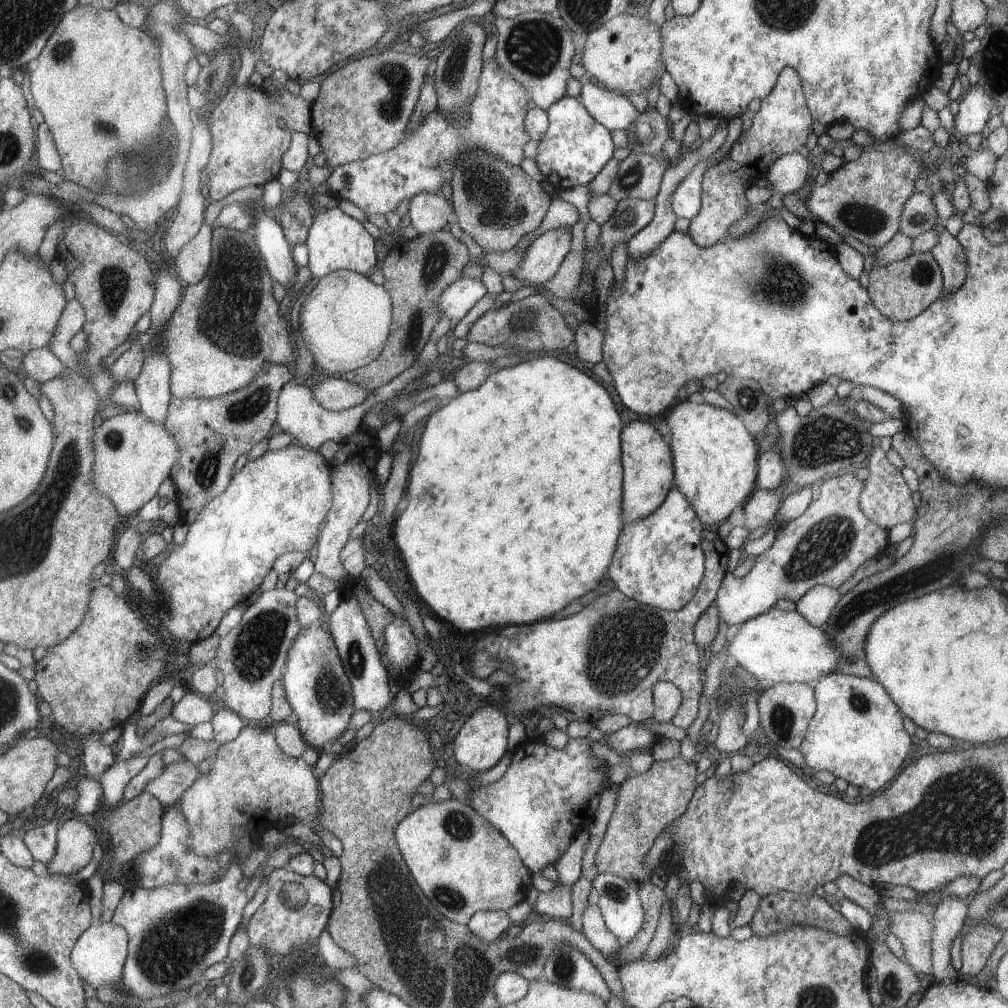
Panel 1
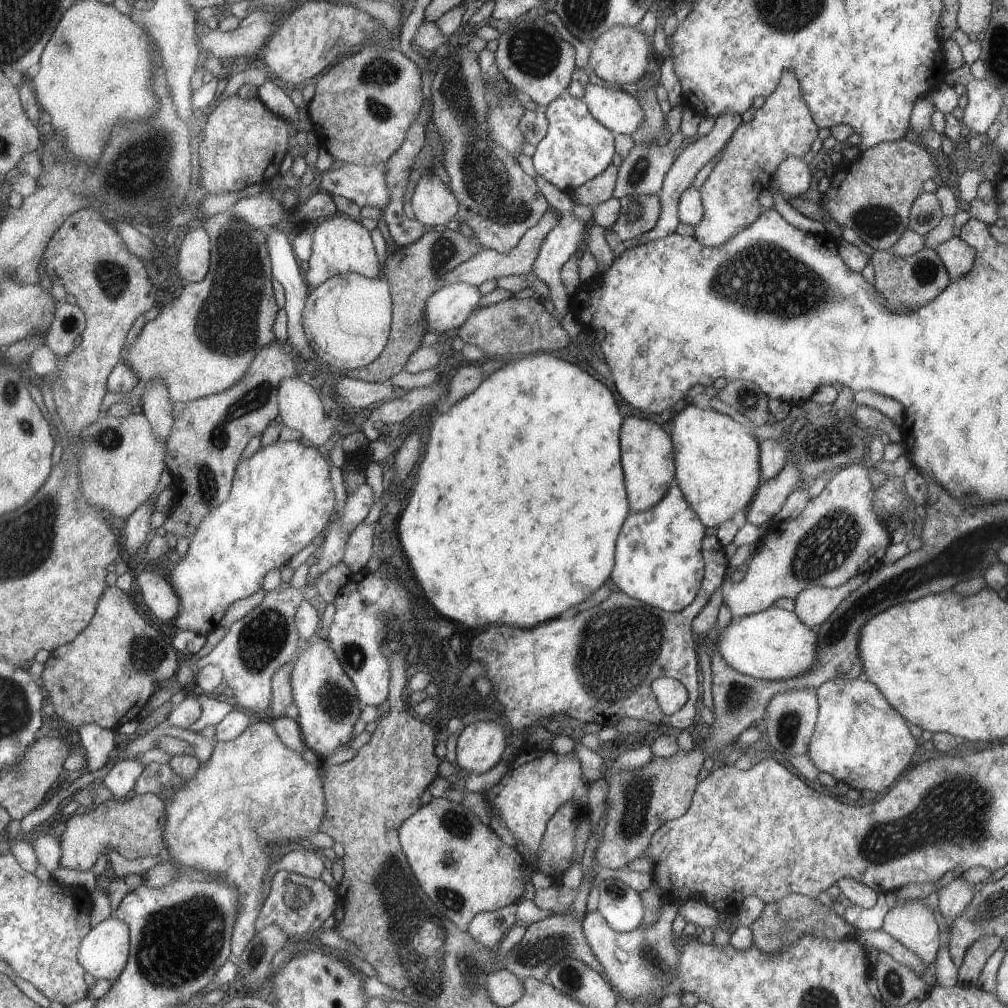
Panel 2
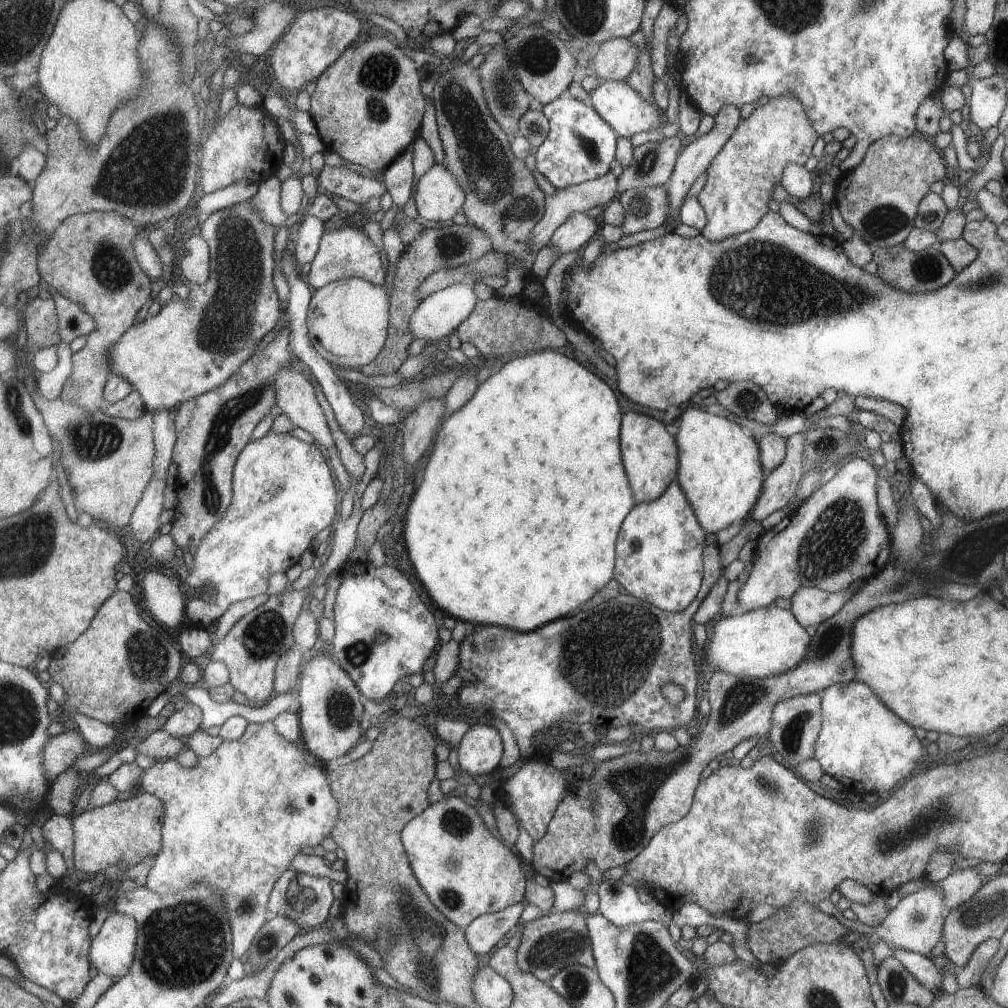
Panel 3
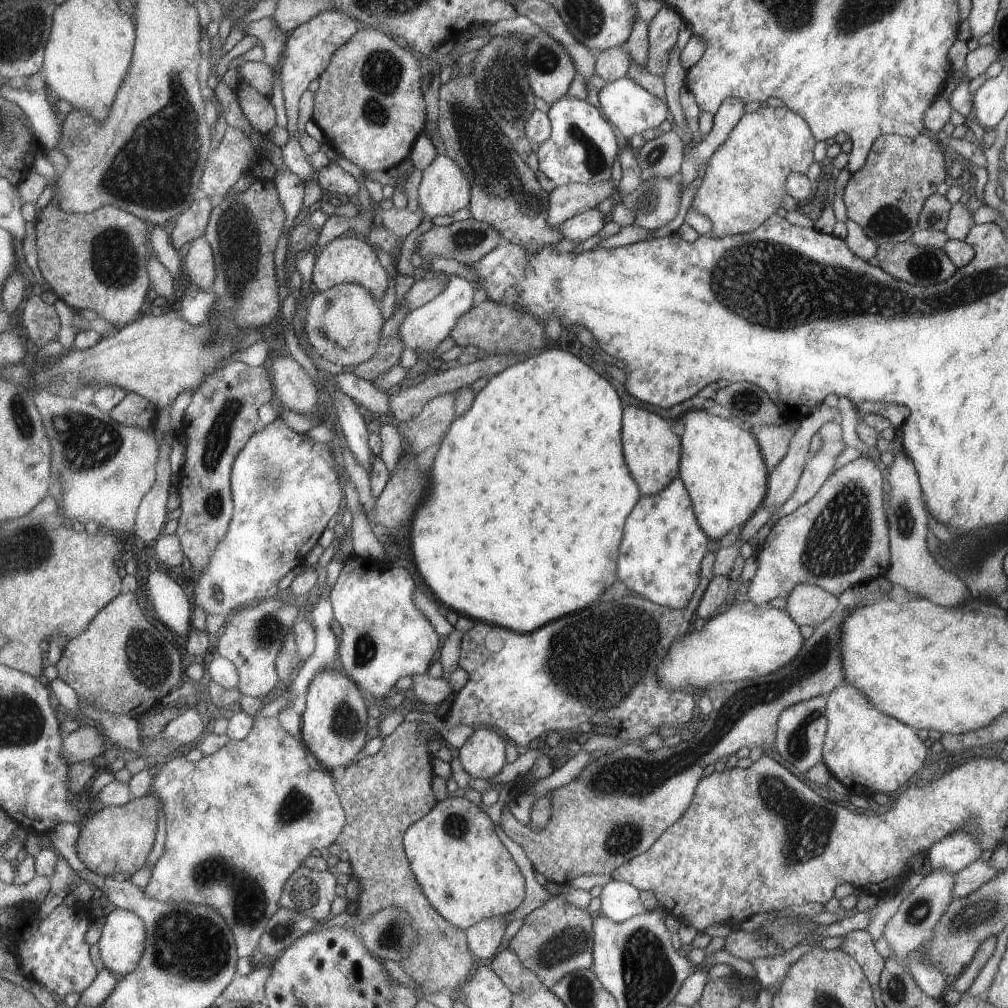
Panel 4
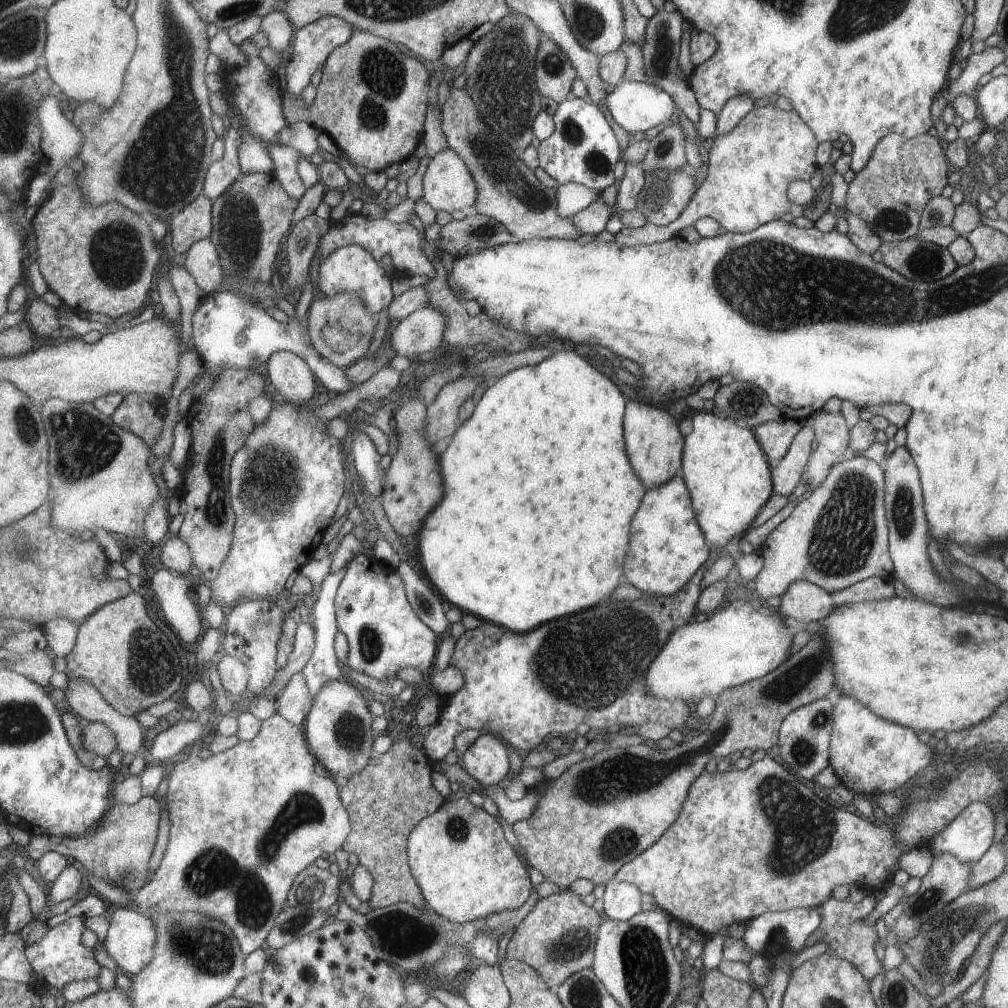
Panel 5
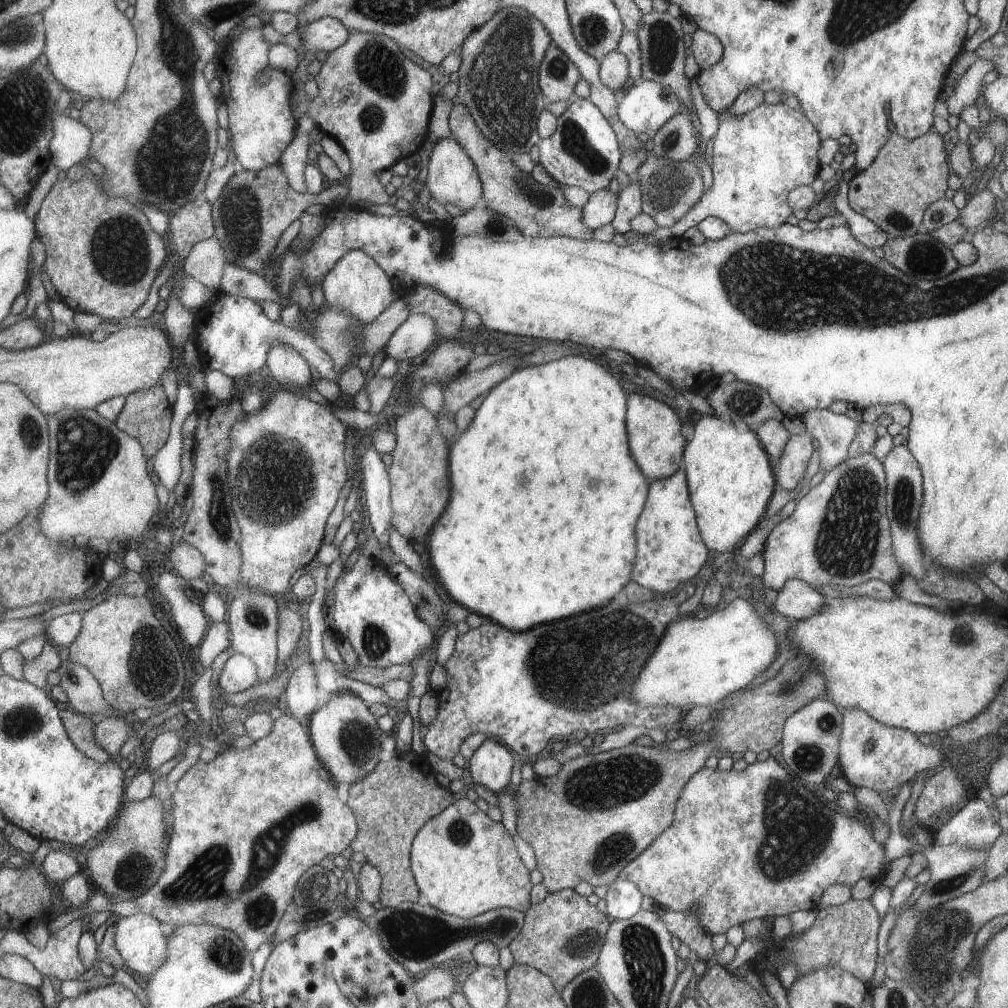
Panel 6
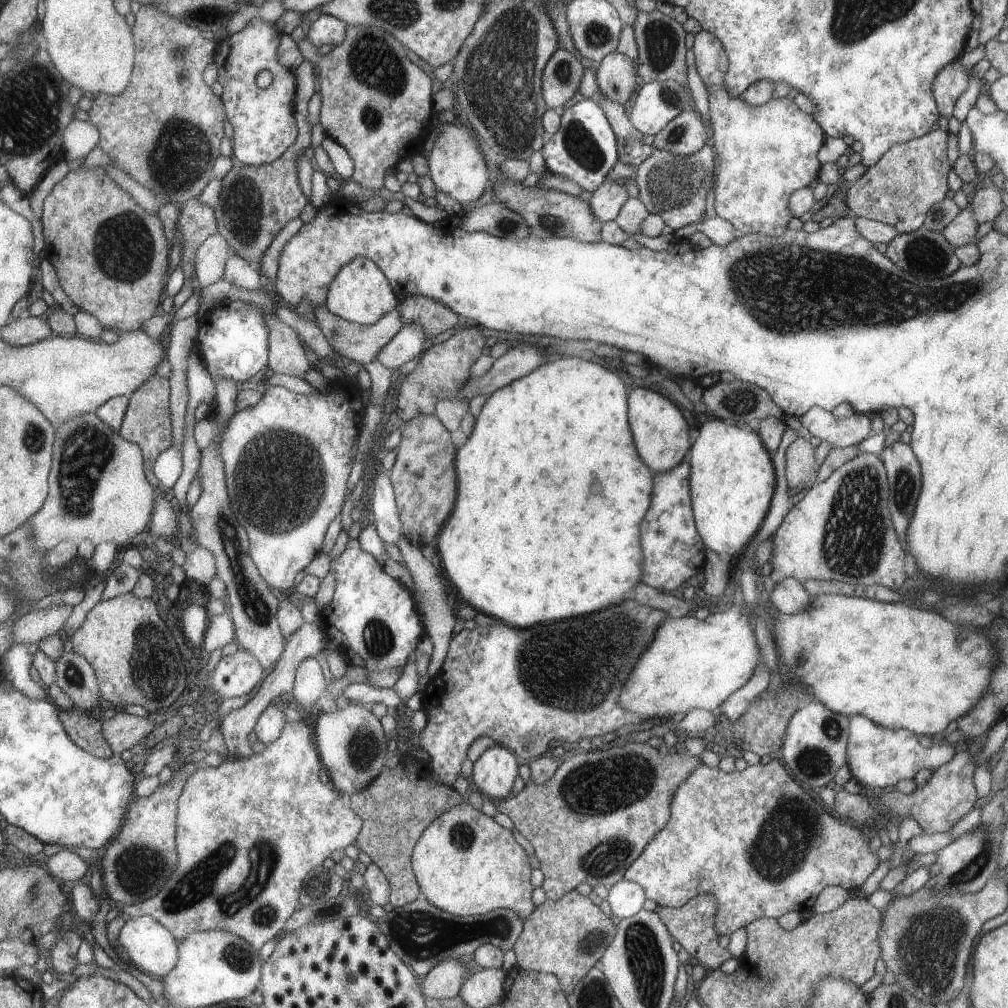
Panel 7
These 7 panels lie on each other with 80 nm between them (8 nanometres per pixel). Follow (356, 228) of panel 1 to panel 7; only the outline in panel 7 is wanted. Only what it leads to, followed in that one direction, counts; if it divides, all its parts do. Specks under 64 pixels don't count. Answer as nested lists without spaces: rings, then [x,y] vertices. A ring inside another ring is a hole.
[[[355,257],[338,270],[338,274],[328,286],[325,305],[331,314],[339,318],[360,325],[374,325],[397,304],[389,283],[389,279],[371,259]]]

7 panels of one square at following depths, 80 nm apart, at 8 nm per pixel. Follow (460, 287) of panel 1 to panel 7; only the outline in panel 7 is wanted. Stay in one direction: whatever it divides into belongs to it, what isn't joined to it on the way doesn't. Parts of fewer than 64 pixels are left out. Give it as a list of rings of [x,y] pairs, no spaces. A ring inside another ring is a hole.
[[[403,325],[376,354],[375,360],[390,369],[397,369],[407,360],[423,352],[428,346],[422,327]]]

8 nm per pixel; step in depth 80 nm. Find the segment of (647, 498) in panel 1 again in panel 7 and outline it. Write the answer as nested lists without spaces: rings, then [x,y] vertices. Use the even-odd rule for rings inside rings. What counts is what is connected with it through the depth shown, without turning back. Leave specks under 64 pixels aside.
[[[635,387],[628,398],[628,413],[634,446],[651,472],[662,473],[677,466],[683,460],[683,454],[689,450],[687,422],[667,398],[650,389]]]

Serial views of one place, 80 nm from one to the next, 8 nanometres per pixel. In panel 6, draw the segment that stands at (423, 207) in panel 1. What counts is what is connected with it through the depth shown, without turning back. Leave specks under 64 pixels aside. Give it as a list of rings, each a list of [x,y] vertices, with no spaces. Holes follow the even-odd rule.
[[[453,137],[438,139],[432,147],[428,160],[428,175],[423,184],[427,186],[430,198],[441,204],[449,202],[463,210],[473,207],[482,197],[482,181],[478,177],[477,167]]]

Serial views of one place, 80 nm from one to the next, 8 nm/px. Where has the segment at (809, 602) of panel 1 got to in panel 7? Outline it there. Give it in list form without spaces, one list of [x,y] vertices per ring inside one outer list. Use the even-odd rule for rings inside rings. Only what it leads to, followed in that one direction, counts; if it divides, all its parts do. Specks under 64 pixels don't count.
[[[787,577],[781,582],[775,583],[774,589],[768,596],[771,604],[783,615],[798,613],[813,598],[805,592],[801,582],[793,577]]]

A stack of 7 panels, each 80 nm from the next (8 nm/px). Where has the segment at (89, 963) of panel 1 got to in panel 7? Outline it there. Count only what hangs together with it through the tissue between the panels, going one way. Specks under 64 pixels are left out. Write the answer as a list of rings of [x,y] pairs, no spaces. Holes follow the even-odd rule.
[[[151,915],[131,917],[125,922],[119,936],[120,943],[128,950],[135,966],[143,973],[165,978],[178,965],[178,938]]]

